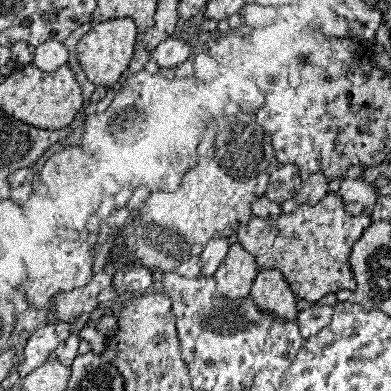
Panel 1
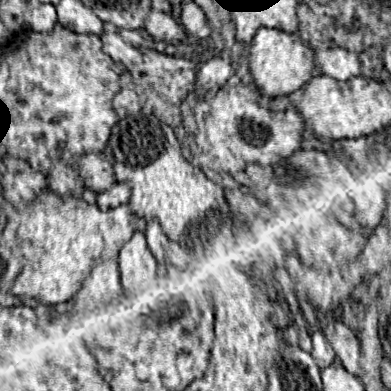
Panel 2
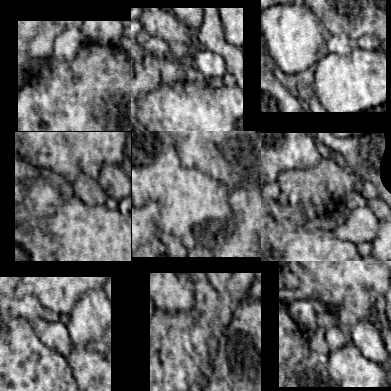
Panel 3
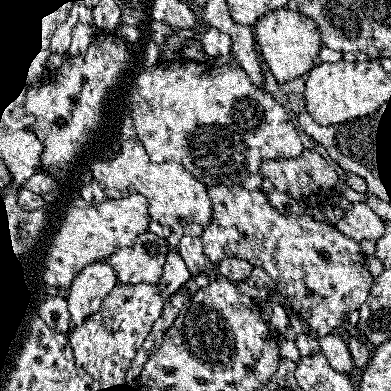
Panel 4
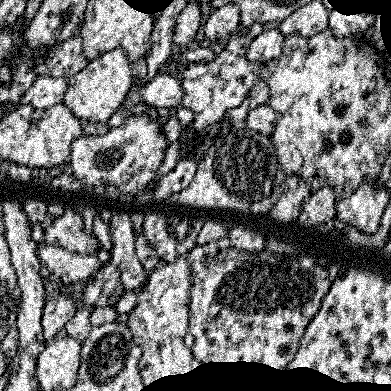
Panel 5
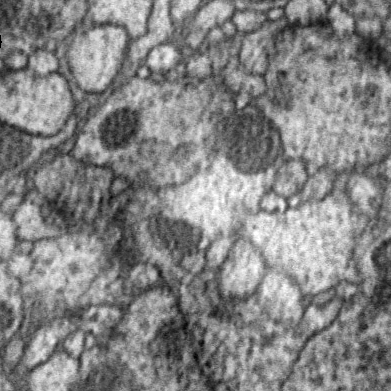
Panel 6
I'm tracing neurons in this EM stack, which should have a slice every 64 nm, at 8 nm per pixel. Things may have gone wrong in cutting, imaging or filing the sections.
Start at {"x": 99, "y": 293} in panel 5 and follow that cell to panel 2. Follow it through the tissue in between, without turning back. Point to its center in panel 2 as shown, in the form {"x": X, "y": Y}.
{"x": 285, "y": 287}

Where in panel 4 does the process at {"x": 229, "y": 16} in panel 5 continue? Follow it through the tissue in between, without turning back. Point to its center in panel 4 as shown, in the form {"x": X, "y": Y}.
{"x": 166, "y": 9}

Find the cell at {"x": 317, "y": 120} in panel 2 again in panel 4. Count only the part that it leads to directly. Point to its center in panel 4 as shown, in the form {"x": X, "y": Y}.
{"x": 336, "y": 92}

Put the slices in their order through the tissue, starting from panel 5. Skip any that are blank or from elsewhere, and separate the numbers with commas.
5, 2, 1, 6, 3, 4

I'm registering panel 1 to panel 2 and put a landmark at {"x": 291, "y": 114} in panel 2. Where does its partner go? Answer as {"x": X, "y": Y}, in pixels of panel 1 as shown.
{"x": 92, "y": 105}

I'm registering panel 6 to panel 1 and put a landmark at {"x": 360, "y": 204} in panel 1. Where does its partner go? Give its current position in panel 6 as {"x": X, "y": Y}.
{"x": 368, "y": 197}

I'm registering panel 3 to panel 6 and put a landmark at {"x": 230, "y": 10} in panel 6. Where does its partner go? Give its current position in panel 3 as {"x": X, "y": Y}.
{"x": 142, "y": 18}

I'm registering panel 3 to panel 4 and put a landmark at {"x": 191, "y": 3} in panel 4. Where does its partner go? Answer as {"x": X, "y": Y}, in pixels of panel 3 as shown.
{"x": 189, "y": 22}

